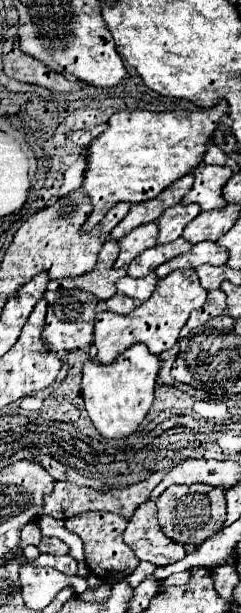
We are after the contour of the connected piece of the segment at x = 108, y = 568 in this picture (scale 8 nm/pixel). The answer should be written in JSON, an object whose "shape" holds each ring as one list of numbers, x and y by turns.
{"shape":[[86,511,84,515,74,515,72,519,66,519,64,523,66,523,66,527,68,527,72,533,76,533,76,535,82,539,82,543,84,543,84,553,86,553,86,565,88,565,88,569,90,569,94,575,98,575,102,581,116,583,118,577,128,577,128,575,134,571,136,565,130,563,130,561,134,561,134,551,122,541,122,531,124,531,126,525,128,525,128,521,124,521,122,515,112,515,112,513,108,513,108,511,100,511,100,513,98,513,98,511]]}

